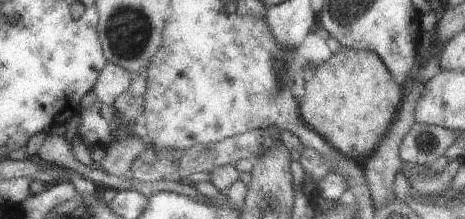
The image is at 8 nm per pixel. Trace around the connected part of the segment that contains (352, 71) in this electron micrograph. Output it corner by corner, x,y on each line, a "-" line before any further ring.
343,46
310,72
304,89
303,98
298,99
302,122
354,160
375,152
389,132
406,93
405,86
393,80
377,54

